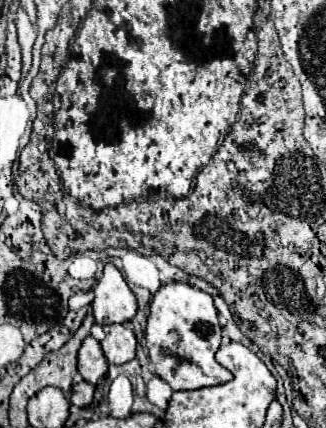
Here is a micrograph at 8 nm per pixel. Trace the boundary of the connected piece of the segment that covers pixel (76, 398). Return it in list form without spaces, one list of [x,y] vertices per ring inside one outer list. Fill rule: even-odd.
[[[81,380],[81,382],[73,384],[73,390],[71,390],[71,398],[69,400],[71,400],[71,404],[85,408],[85,406],[91,404],[93,392],[95,392],[95,386],[89,384],[89,382],[85,382],[85,380]]]

